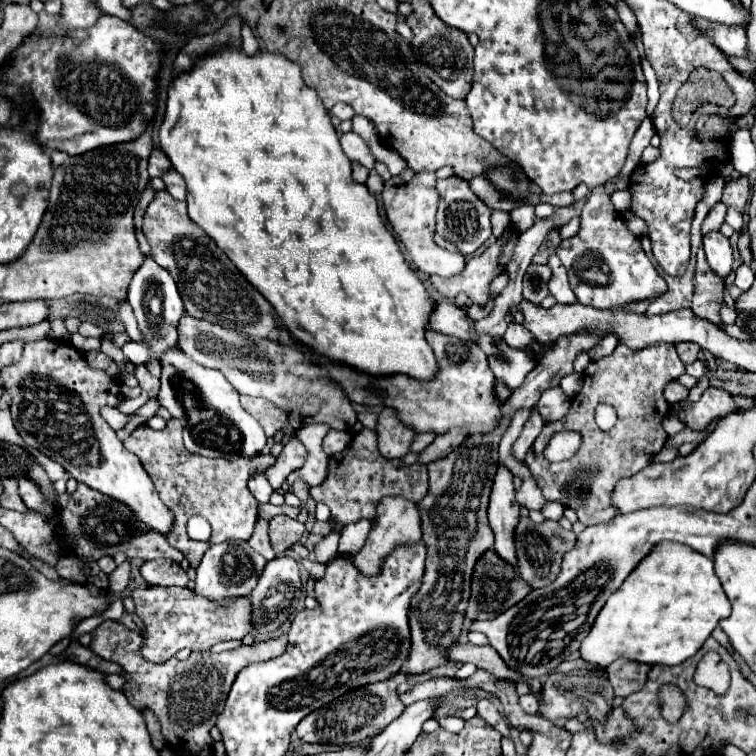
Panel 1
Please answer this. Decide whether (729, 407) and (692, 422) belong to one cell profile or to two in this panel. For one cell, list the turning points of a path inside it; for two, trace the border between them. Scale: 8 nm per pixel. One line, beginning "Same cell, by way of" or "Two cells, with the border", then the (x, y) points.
Same cell, by way of (710, 415)

